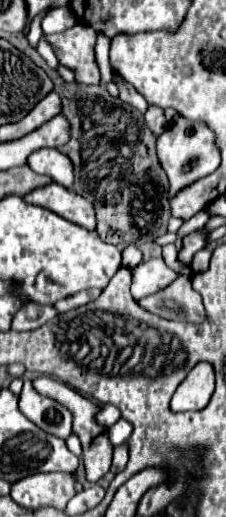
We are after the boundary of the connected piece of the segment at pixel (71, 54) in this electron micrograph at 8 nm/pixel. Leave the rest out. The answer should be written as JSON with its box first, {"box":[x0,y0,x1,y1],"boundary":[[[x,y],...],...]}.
{"box":[45,23,101,85],"boundary":[[[77,23],[71,29],[63,33],[47,35],[45,39],[51,43],[59,63],[75,73],[77,83],[99,85],[101,73],[95,59],[97,33],[93,33],[89,25]]]}

